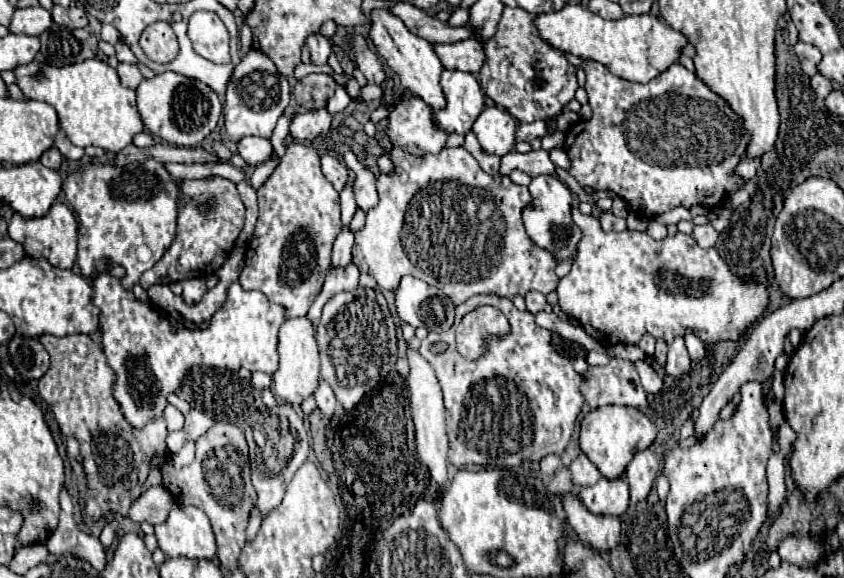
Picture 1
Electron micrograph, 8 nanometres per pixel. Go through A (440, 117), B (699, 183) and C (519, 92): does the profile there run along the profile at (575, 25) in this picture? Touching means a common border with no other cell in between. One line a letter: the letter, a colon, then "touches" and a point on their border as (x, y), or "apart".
A: apart
B: touches (627, 79)
C: touches (543, 39)

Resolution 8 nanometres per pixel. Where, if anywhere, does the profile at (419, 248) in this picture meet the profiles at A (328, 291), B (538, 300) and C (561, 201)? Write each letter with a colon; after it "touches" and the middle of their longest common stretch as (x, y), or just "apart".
A: touches (356, 268)
B: touches (536, 290)
C: touches (527, 233)

